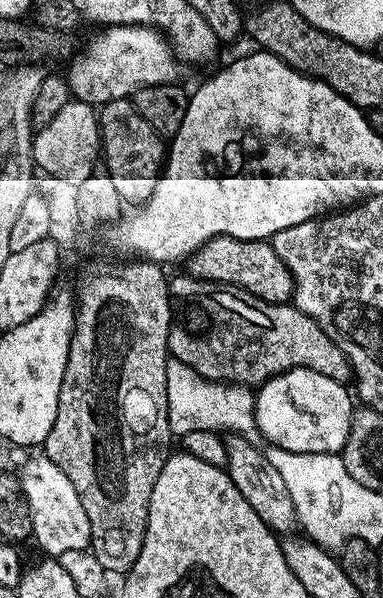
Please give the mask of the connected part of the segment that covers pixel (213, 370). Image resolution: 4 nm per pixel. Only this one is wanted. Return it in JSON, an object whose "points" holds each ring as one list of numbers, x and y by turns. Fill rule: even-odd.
{"points":[[237,284,229,290,229,356,225,354,219,362,201,364,199,368,201,370,193,366,190,371,204,381,248,386,258,386,294,368,308,368,340,382,350,381,353,376,351,363,341,346,337,346,337,342,333,342,309,314,291,302,265,302]]}

